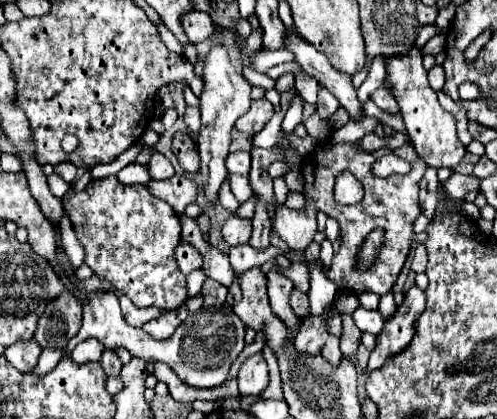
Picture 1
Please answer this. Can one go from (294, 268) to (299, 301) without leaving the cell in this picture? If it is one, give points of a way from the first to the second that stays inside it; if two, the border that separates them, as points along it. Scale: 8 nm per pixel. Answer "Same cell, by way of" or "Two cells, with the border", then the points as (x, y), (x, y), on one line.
Two cells, with the border (295, 289), (301, 290), (302, 292), (305, 292), (307, 294)

